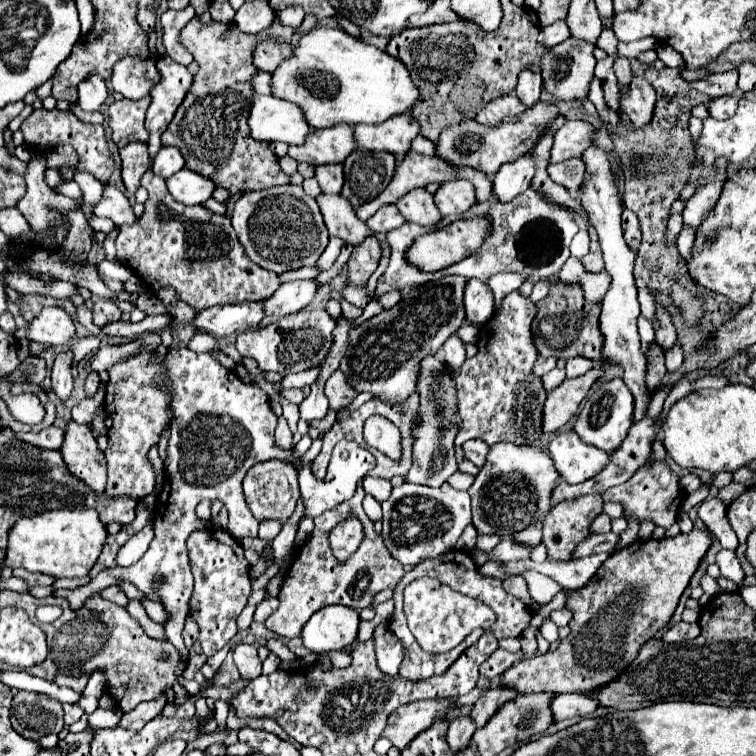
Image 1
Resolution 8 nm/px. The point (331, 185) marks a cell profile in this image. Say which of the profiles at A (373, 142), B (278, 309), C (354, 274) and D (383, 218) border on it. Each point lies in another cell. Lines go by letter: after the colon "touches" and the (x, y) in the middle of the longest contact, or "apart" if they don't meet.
A: apart
B: apart
C: apart
D: apart

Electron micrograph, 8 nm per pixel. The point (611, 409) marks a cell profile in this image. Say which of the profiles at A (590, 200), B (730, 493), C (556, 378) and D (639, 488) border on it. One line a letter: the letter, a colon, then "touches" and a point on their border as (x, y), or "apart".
A: touches (632, 397)
B: apart
C: apart
D: apart

